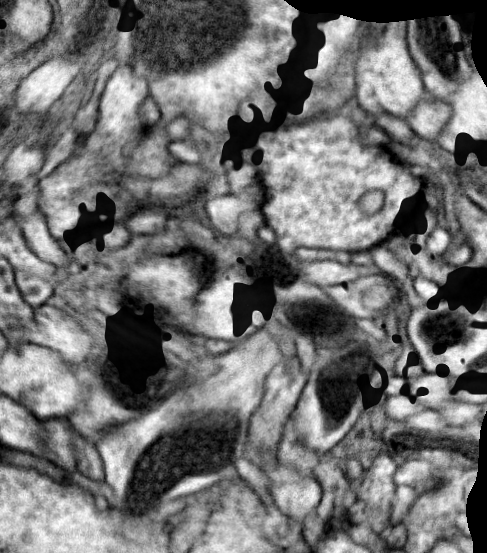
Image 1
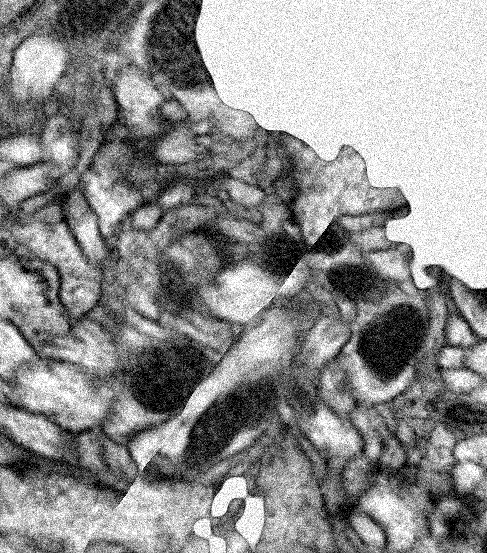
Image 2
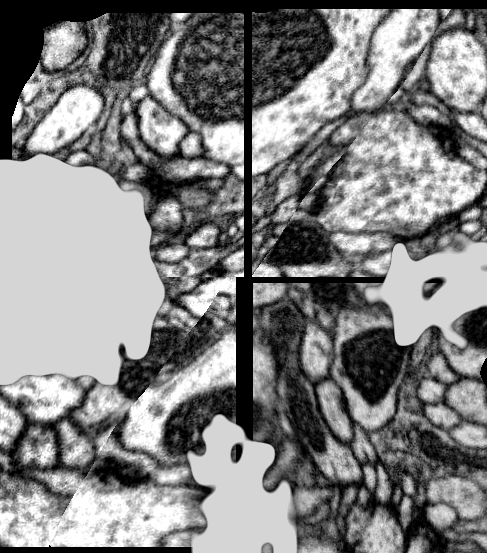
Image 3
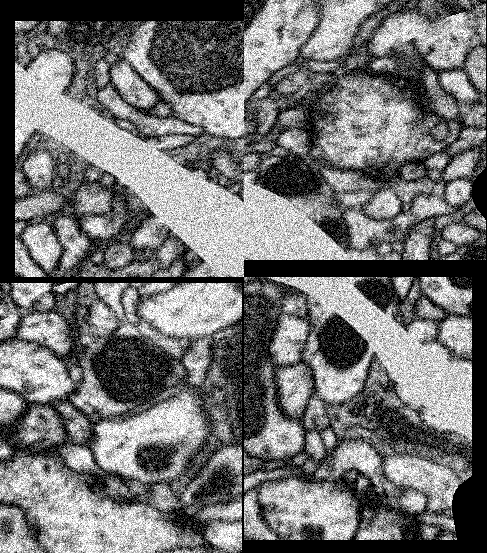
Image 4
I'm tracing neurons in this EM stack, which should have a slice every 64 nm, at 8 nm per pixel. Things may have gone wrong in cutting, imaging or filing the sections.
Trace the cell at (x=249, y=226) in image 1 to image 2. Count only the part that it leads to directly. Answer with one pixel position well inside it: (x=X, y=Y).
(x=340, y=267)

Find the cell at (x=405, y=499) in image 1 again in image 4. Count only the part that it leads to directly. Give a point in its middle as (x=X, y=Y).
(x=413, y=502)

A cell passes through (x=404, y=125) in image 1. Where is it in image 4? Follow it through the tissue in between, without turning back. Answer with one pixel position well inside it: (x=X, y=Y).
(x=455, y=82)

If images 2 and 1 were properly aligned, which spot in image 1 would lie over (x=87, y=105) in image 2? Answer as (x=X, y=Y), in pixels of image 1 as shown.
(x=70, y=120)

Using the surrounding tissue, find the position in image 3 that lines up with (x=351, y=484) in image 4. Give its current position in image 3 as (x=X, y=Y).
(x=398, y=504)

